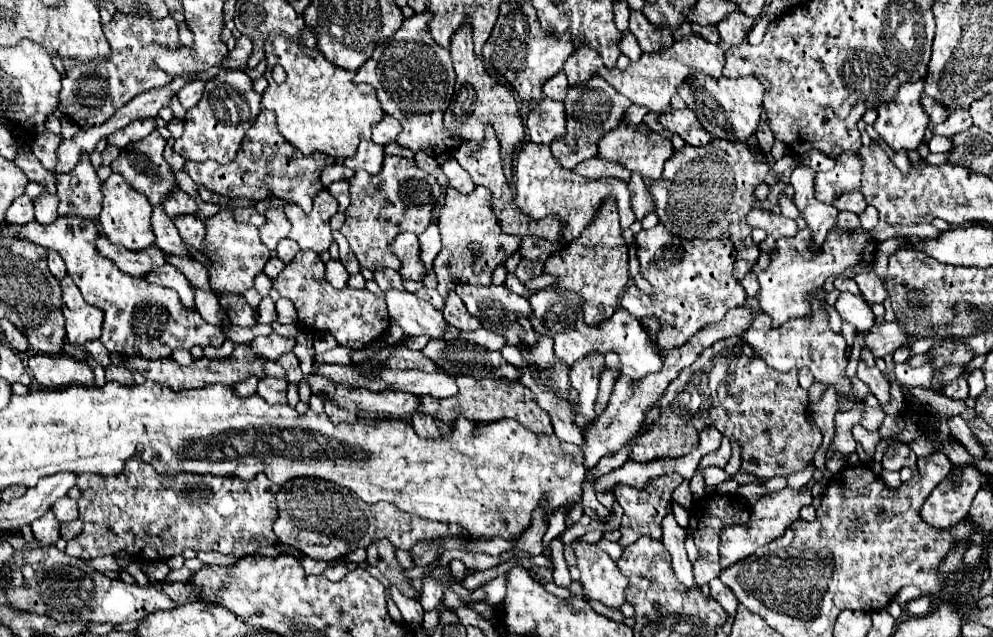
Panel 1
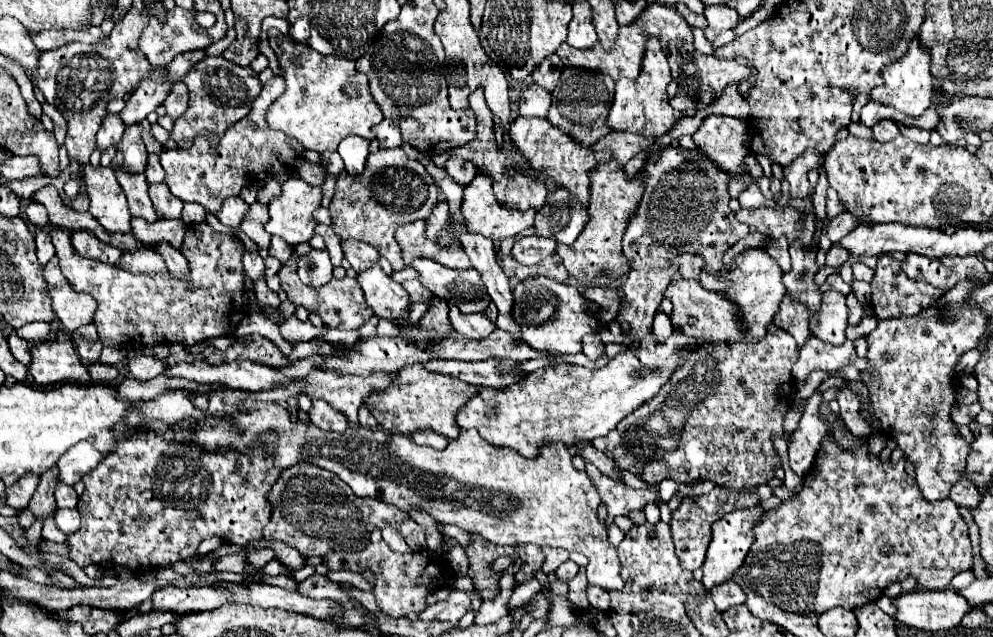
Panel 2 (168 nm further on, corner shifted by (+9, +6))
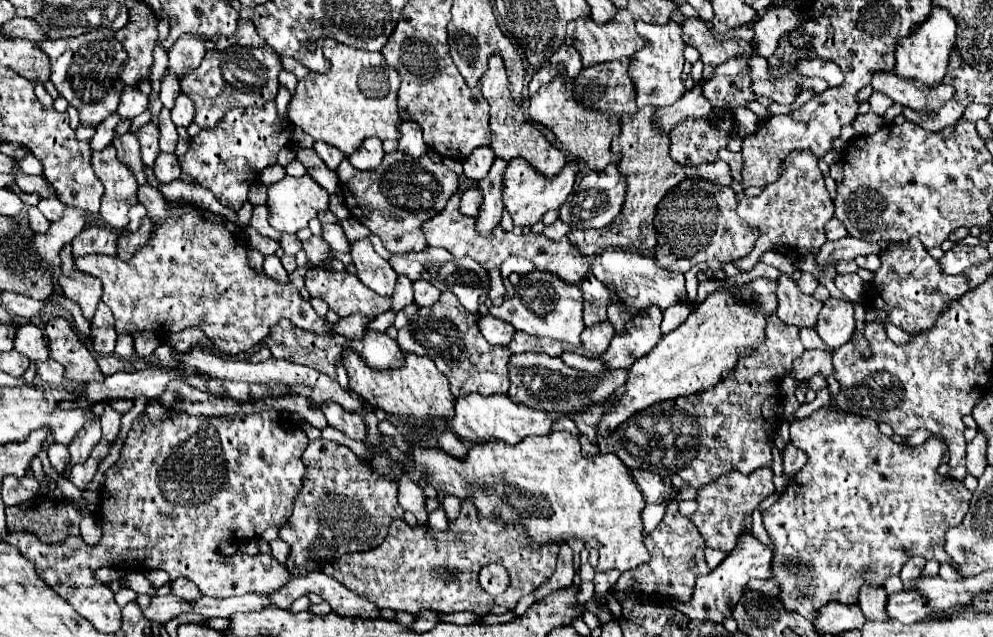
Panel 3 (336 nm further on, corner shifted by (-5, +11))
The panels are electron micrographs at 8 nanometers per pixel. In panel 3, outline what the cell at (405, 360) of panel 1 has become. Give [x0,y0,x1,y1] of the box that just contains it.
[508,353,628,413]

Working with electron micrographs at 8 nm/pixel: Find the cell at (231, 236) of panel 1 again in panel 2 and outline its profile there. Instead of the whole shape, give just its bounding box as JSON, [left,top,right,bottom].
[48,222,244,348]

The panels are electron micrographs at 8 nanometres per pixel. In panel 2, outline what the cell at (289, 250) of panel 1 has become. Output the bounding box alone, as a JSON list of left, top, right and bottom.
[268,238,292,262]

